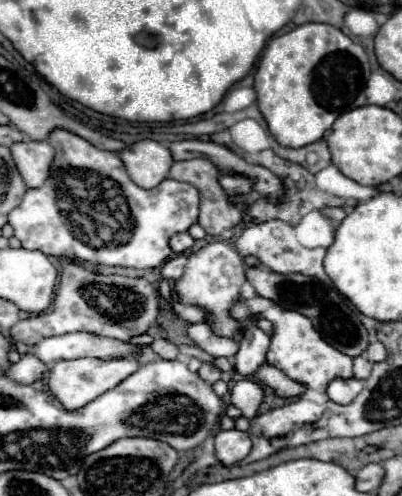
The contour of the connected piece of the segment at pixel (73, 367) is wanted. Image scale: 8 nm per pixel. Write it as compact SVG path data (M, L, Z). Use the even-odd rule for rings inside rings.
M69 359L69 361L57 361L51 365L47 373L47 387L53 393L53 397L65 407L65 409L81 409L101 393L113 389L119 385L123 379L127 379L131 373L139 369L139 363L133 359Z

